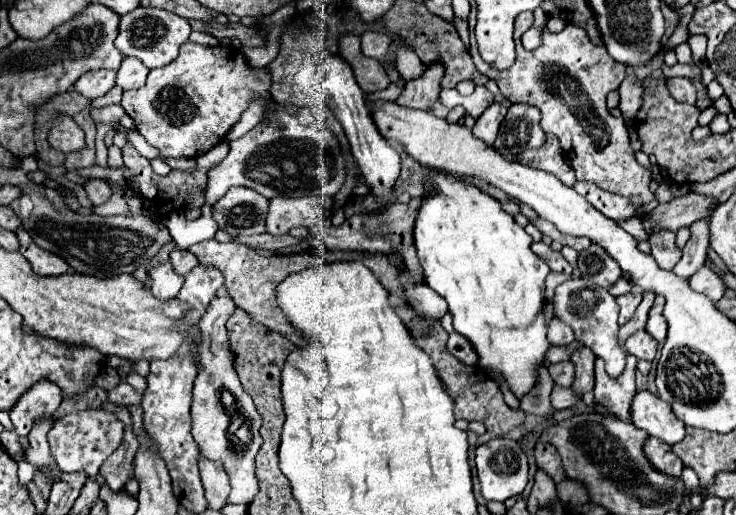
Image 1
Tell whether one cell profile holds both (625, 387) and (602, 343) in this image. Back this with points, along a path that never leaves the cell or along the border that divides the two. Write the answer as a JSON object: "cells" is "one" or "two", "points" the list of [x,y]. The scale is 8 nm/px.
{"cells":"two","points":[[596,357],[602,358],[602,361],[606,364],[606,371],[609,373],[609,376],[617,379],[625,371],[628,355]]}

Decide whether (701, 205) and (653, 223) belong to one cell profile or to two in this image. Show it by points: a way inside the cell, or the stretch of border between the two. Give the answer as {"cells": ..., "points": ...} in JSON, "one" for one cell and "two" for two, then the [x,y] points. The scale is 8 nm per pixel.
{"cells":"one","points":[[690,214]]}

